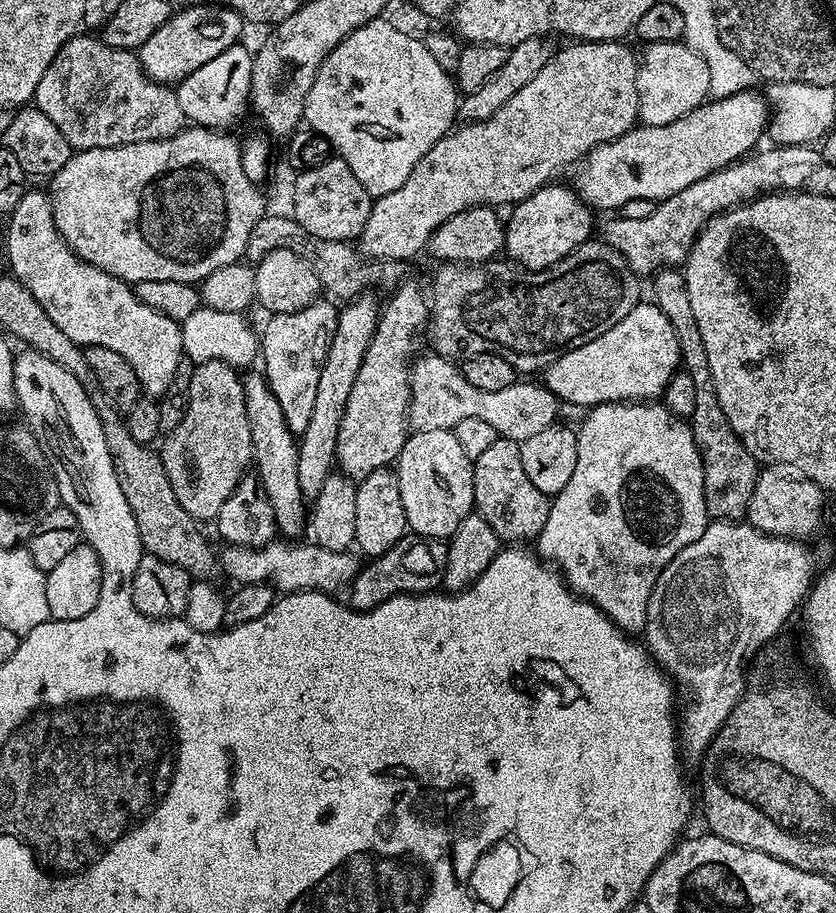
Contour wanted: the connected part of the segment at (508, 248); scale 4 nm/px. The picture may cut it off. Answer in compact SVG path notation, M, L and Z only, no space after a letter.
M552 182L530 194L506 216L503 251L517 260L528 272L542 272L566 258L580 244L588 243L592 232L593 209L585 204L579 192Z

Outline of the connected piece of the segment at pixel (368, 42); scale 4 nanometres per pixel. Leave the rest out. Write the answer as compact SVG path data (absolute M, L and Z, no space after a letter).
M377 18L366 22L366 26L358 26L358 30L351 32L324 57L310 86L310 94L306 94L303 114L307 127L330 142L333 153L354 170L354 178L362 182L373 198L398 190L398 186L410 178L410 170L418 166L420 159L443 136L453 131L458 120L455 79L438 65L423 39L415 40L410 33L384 19Z

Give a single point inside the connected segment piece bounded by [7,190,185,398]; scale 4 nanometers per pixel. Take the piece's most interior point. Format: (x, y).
(93, 308)

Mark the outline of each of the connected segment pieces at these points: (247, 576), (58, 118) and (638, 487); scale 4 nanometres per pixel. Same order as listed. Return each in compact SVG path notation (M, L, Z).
M273 542L265 548L243 548L229 544L218 552L218 564L230 579L242 584L271 584L281 593L289 592L327 592L339 593L351 585L352 579L360 573L362 560L351 551L335 552L311 542Z
M77 34L64 43L54 62L46 66L46 74L42 74L42 82L38 82L34 97L35 107L40 108L58 130L62 130L62 138L70 142L73 150L117 148L134 142L170 138L181 132L186 126L186 117L175 91L169 85L149 78L135 51L106 46L103 39L96 37L95 40L92 36L95 35Z
M621 402L619 404L595 405L579 421L576 432L576 461L574 462L574 474L570 474L570 482L562 486L562 490L551 497L548 505L548 517L546 526L542 526L540 535L534 541L537 553L549 565L555 566L562 573L567 585L576 593L583 596L598 610L602 610L609 620L629 634L640 634L644 631L646 622L646 610L650 606L650 594L670 561L690 542L694 542L706 531L710 523L710 517L706 510L706 494L704 493L704 467L698 446L694 442L692 425L687 419L673 414L670 409L665 408L660 402Z

